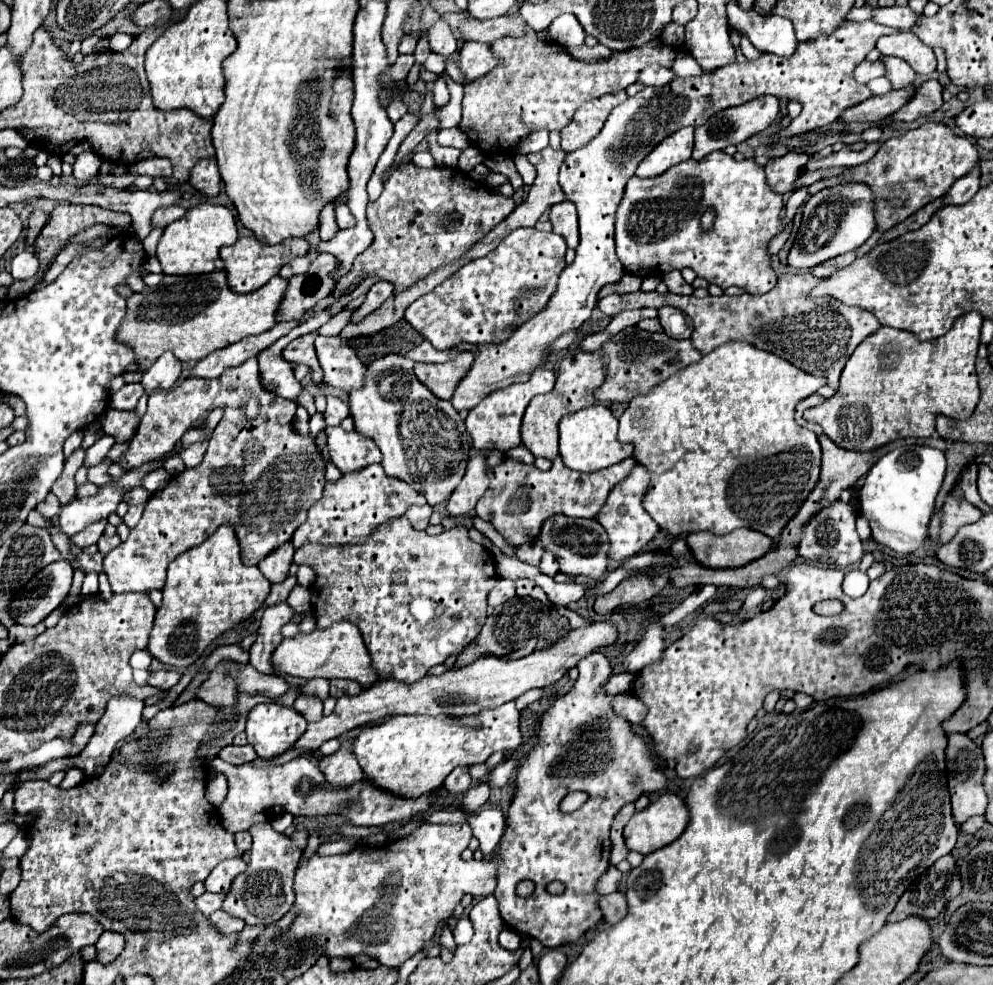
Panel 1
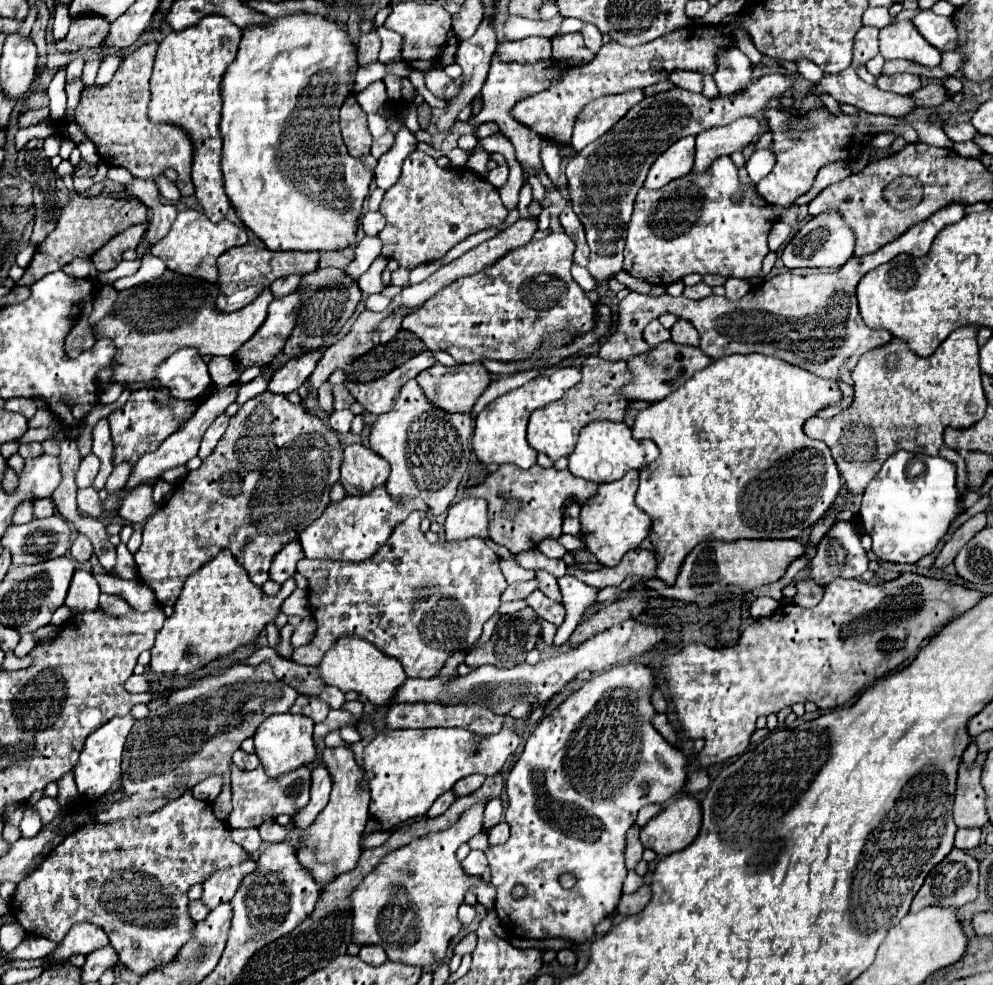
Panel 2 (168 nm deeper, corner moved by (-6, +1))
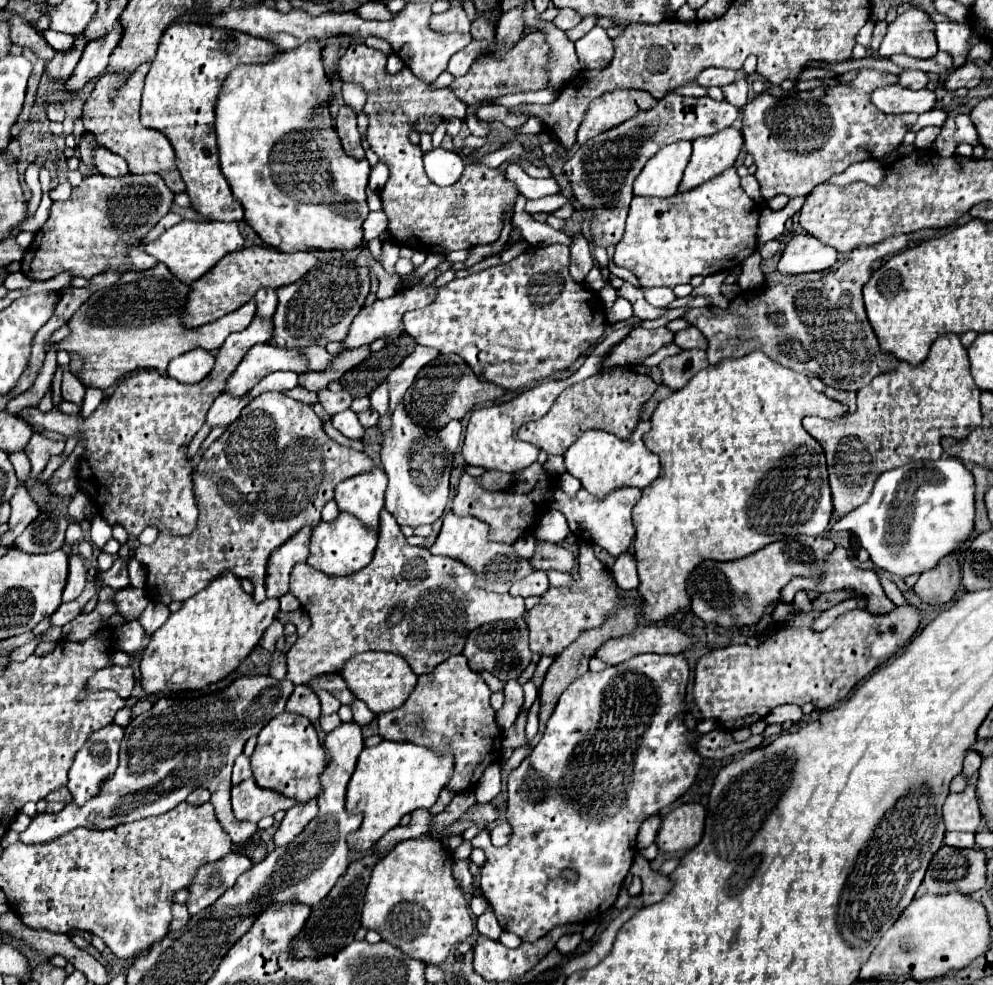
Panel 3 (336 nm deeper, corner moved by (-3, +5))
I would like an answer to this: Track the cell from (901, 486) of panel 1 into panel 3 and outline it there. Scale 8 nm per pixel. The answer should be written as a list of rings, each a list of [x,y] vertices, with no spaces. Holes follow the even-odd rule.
[[[956,458],[946,460],[916,460],[904,464],[900,468],[884,472],[866,504],[844,516],[842,520],[832,524],[829,533],[847,530],[854,532],[862,544],[862,548],[870,554],[870,560],[876,568],[886,570],[894,576],[906,578],[912,574],[922,574],[932,570],[942,558],[960,550],[960,546],[970,540],[974,530],[974,476],[972,472]]]

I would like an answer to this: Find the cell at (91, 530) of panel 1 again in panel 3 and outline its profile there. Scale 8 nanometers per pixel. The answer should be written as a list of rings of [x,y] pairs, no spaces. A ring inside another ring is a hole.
[[[70,560],[68,586],[64,588],[64,596],[62,596],[62,600],[64,600],[64,602],[72,602],[72,600],[76,600],[76,598],[82,594],[84,586],[86,586],[86,570],[84,570],[82,560]]]

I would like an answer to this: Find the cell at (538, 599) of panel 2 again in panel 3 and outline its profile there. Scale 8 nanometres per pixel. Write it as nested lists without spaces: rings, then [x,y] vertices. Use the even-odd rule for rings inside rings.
[[[590,544],[580,546],[578,554],[578,580],[570,588],[550,588],[540,604],[536,604],[528,612],[528,630],[530,630],[530,650],[538,656],[560,656],[568,644],[580,636],[580,632],[586,632],[588,628],[598,628],[604,624],[604,620],[620,606],[622,596],[618,594],[618,586],[610,574],[610,570],[594,556],[594,550]]]

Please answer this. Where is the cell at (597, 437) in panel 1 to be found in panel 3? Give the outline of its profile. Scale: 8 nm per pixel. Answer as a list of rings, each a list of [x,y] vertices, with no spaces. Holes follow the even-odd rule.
[[[650,420],[640,422],[628,440],[620,440],[602,430],[584,432],[580,440],[576,440],[564,454],[566,470],[572,476],[576,476],[582,482],[582,486],[598,500],[604,500],[604,496],[608,496],[618,488],[630,488],[630,486],[638,490],[648,488],[648,484],[652,484],[652,480],[660,476],[658,456],[644,446],[644,434],[648,434],[648,428]]]

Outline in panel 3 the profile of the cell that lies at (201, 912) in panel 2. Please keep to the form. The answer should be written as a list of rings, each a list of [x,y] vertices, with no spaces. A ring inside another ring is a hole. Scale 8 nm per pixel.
[[[172,904],[172,928],[168,928],[168,930],[170,932],[180,930],[188,924],[188,920],[190,920],[190,914],[188,914],[186,906],[184,904]]]

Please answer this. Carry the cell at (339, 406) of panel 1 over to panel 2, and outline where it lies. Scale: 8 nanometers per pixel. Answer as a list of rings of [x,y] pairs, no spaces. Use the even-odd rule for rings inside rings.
[[[335,410],[329,416],[329,426],[339,434],[347,434],[349,428],[351,428],[351,420],[353,420],[353,412],[351,410]]]

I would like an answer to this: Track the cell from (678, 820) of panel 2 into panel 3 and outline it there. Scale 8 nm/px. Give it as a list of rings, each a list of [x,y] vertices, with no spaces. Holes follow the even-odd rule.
[[[682,804],[672,810],[656,836],[658,848],[666,852],[688,852],[700,840],[704,832],[706,810],[702,804]]]

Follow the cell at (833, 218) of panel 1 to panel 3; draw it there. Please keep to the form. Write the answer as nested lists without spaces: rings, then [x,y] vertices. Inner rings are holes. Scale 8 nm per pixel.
[[[810,234],[794,236],[776,266],[776,272],[782,276],[796,276],[806,272],[822,272],[836,264],[838,252],[834,248],[828,248],[820,240],[812,238]]]

